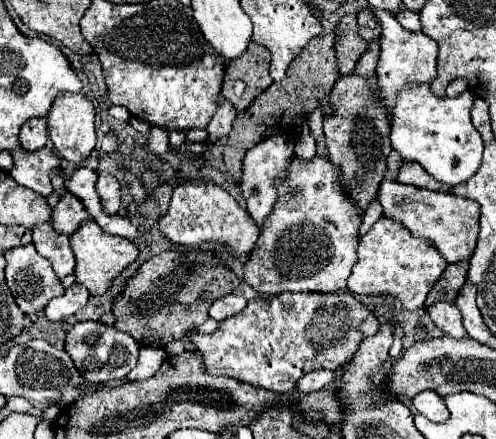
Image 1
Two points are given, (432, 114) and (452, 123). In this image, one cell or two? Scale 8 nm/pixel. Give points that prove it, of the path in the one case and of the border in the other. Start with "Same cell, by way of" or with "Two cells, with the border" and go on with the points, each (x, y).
Same cell, by way of (442, 117)

